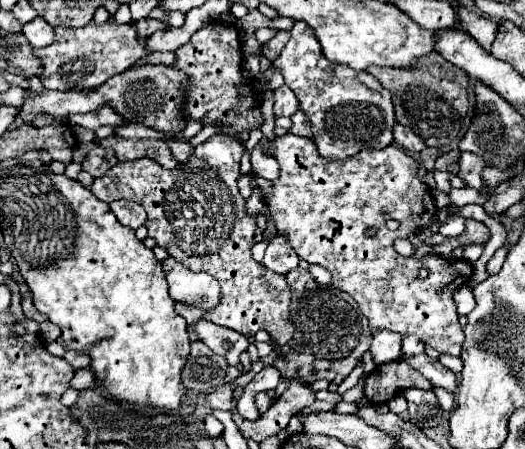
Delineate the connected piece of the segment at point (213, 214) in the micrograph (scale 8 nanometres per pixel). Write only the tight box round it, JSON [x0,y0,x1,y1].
[91,135,293,345]

